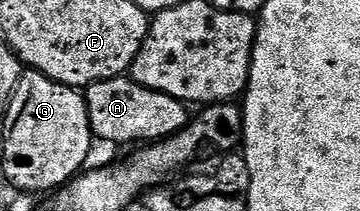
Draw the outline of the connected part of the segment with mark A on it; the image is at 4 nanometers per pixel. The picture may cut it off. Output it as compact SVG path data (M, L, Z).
M127 74L91 84L85 90L85 99L92 137L107 144L158 142L182 132L189 123L189 108L183 101L149 90Z

